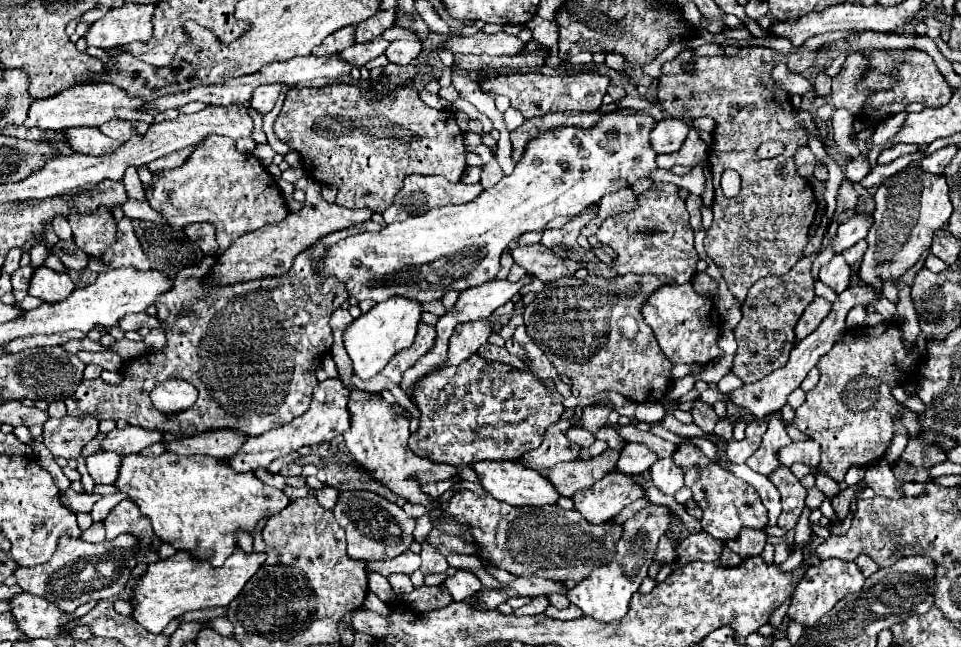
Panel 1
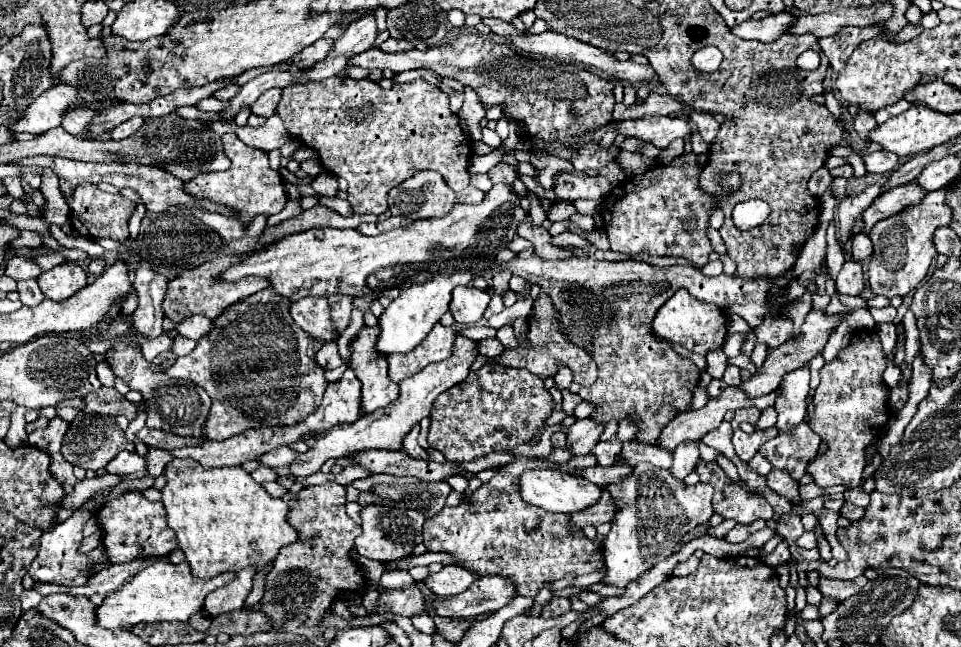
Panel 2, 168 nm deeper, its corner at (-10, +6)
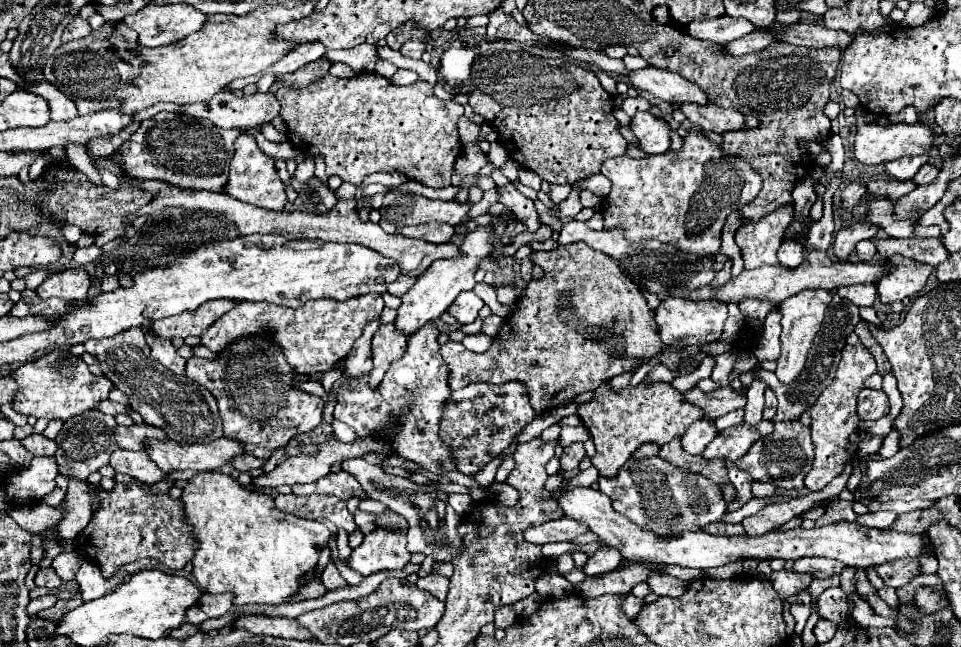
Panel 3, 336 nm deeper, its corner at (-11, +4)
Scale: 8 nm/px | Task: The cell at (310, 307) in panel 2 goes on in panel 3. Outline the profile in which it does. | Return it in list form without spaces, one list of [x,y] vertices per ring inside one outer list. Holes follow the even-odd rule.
[[[376,293],[352,297],[348,301],[334,301],[334,299],[308,301],[298,309],[270,305],[270,303],[242,301],[240,305],[236,305],[236,309],[224,313],[218,321],[214,321],[214,325],[210,325],[210,329],[206,329],[206,333],[202,333],[200,339],[210,351],[218,353],[230,341],[242,335],[270,333],[274,341],[278,341],[278,345],[284,349],[286,361],[292,365],[296,373],[314,375],[314,373],[330,371],[338,359],[344,359],[352,349],[354,341],[362,335],[366,323],[378,319],[382,309],[384,309],[382,295]]]

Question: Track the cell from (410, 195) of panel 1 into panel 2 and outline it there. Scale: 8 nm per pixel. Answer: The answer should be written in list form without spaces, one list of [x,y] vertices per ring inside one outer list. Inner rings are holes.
[[[419,171],[419,175],[413,175],[405,183],[401,183],[399,187],[393,187],[389,191],[389,213],[393,217],[403,215],[403,217],[411,217],[411,219],[433,219],[433,217],[447,215],[453,209],[453,205],[457,205],[457,203],[479,205],[483,201],[483,197],[485,197],[485,193],[471,185],[461,193],[453,193],[449,187],[445,187],[445,181],[441,179],[441,175],[437,175],[433,171]]]

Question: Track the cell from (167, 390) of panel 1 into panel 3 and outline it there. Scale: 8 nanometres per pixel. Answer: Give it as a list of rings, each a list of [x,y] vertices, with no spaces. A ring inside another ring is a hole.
[[[140,327],[126,329],[126,333],[106,337],[102,341],[90,339],[84,347],[88,353],[98,357],[104,375],[128,397],[130,407],[142,415],[144,423],[160,427],[172,441],[178,443],[210,443],[222,437],[222,421],[214,395],[202,385],[190,381],[186,375],[174,375],[154,361]]]

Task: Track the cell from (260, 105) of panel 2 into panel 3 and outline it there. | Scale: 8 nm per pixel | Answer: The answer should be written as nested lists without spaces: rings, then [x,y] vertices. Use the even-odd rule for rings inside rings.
[[[230,91],[216,93],[210,101],[184,105],[182,111],[190,117],[210,119],[222,129],[256,127],[278,117],[278,99],[274,93],[254,93],[250,97],[234,97]]]

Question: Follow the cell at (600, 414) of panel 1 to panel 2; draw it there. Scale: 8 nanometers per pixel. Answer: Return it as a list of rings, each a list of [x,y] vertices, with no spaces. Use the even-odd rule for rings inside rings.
[[[579,419],[575,425],[567,431],[567,447],[571,455],[587,455],[599,441],[603,427],[597,427],[597,423],[589,423],[589,419]]]

